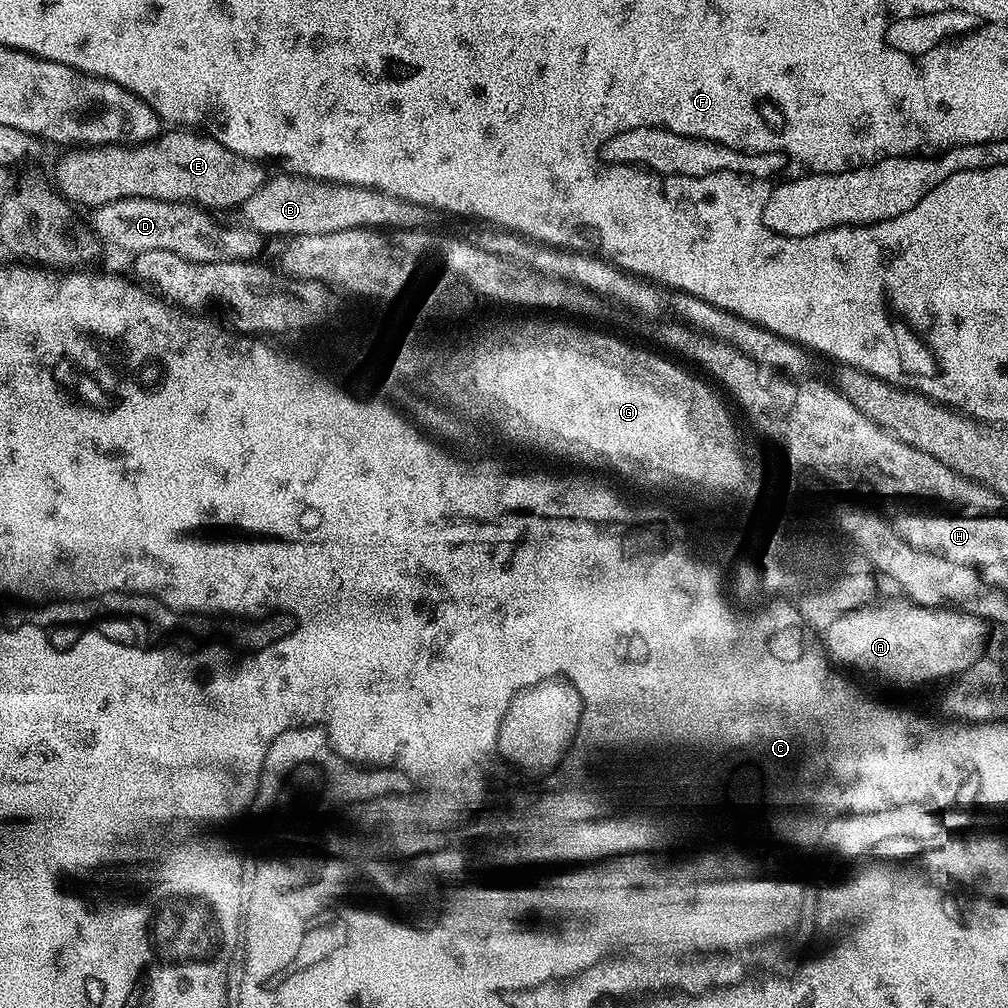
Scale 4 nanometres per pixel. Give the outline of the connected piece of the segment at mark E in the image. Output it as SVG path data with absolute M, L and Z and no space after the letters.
M168 130L152 143L133 148L80 146L65 152L68 153L56 168L56 180L60 183L58 192L73 205L85 204L89 210L130 198L190 204L197 209L236 210L250 198L250 194L259 190L266 179L266 173L257 161L227 152L211 136L192 130Z

